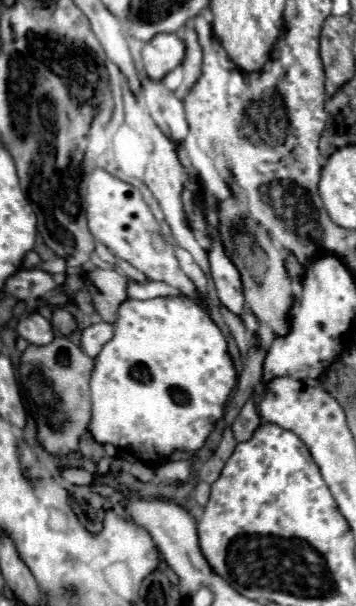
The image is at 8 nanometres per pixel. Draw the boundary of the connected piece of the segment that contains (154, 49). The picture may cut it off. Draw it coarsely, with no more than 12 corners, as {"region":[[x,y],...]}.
{"region":[[156,34],[142,48],[142,70],[162,80],[184,58],[176,34]]}

